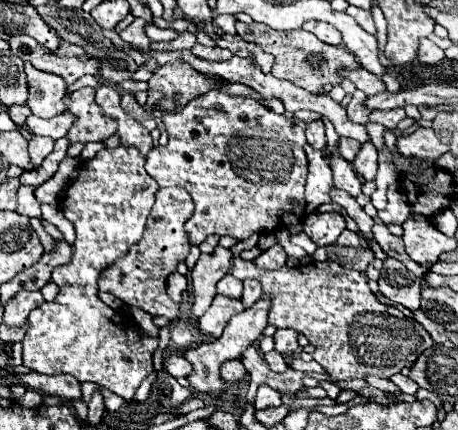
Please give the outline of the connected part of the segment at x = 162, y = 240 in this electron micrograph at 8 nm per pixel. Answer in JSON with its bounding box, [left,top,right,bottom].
[99,187,193,321]

